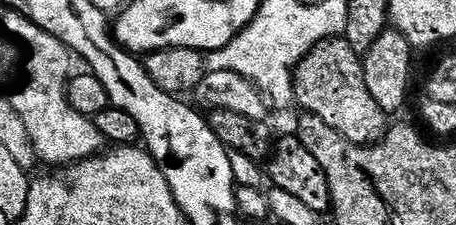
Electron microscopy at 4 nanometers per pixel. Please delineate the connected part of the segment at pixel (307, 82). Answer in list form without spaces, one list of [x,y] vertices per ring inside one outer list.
[[[330,37],[321,41],[294,75],[294,95],[303,112],[323,119],[340,136],[357,145],[378,144],[386,135],[388,115],[377,105],[368,86],[361,54],[343,37]]]

